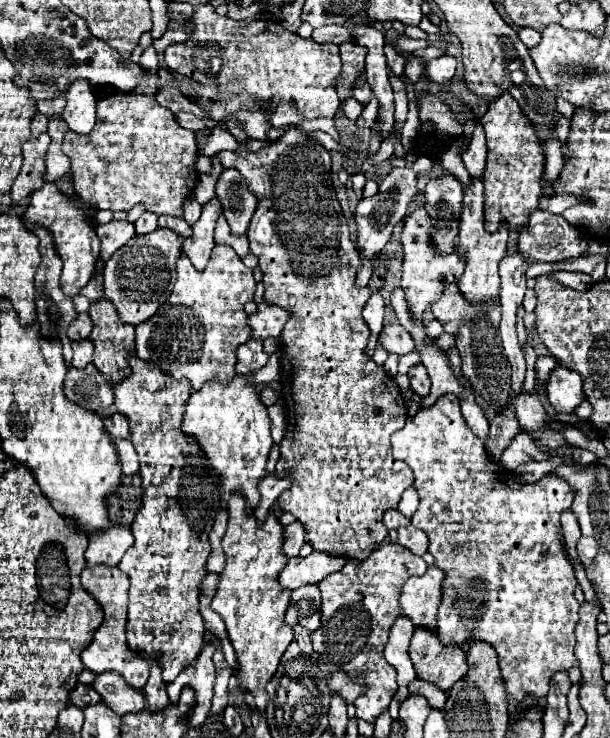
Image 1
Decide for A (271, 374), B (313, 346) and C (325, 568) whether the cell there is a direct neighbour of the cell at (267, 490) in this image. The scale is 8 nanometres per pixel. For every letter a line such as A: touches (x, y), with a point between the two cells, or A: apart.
A: apart
B: touches (291, 482)
C: apart

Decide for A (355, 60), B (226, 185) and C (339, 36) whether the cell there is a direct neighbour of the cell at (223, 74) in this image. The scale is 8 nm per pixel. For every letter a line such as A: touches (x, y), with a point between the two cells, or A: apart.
A: touches (340, 73)
B: apart
C: touches (323, 42)

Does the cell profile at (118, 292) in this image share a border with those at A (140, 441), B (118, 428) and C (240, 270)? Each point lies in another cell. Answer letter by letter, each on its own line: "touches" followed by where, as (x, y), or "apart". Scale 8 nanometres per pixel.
A: apart
B: apart
C: touches (170, 290)

